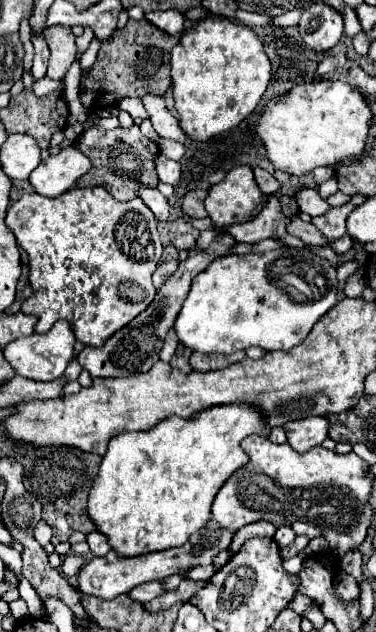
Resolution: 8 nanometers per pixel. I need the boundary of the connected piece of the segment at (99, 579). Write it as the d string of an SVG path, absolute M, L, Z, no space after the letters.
M213 520L201 528L199 532L195 532L187 544L183 544L181 548L169 548L169 550L161 550L161 552L151 552L151 554L141 554L141 556L119 556L113 550L103 556L103 558L93 558L87 566L81 568L79 576L79 590L87 596L97 596L101 600L113 600L119 594L127 594L131 592L135 586L143 584L143 582L151 582L151 580L159 580L159 578L167 578L171 574L183 572L191 566L205 566L211 564L211 558L219 552L229 548L233 538L233 532L223 532L223 528L219 528L219 524L215 524Z

